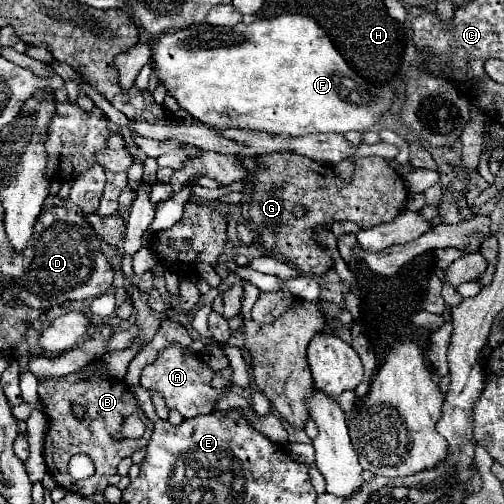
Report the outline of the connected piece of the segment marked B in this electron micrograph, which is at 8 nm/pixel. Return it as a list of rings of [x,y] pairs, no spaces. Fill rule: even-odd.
[[[77,372],[77,374],[63,376],[57,382],[41,382],[39,384],[39,398],[43,400],[45,414],[51,420],[51,426],[45,434],[45,446],[43,446],[47,472],[57,480],[59,486],[73,490],[73,492],[79,492],[81,496],[89,498],[93,494],[103,492],[103,488],[109,484],[109,476],[113,476],[117,472],[117,464],[123,458],[133,456],[137,450],[147,446],[151,432],[153,432],[153,422],[137,406],[137,400],[133,398],[133,394],[127,386],[123,386],[117,380],[107,380],[105,376],[95,378],[93,372],[89,372],[87,376],[89,378],[81,378],[81,372]],[[71,404],[83,406],[85,414],[75,416],[71,410]],[[129,414],[137,414],[141,418],[141,422],[145,424],[145,434],[137,440],[133,440],[133,438],[113,440],[111,434],[121,432],[123,422]],[[75,454],[87,454],[95,462],[95,474],[91,478],[77,482],[67,474],[68,463],[71,456],[75,456]]]

